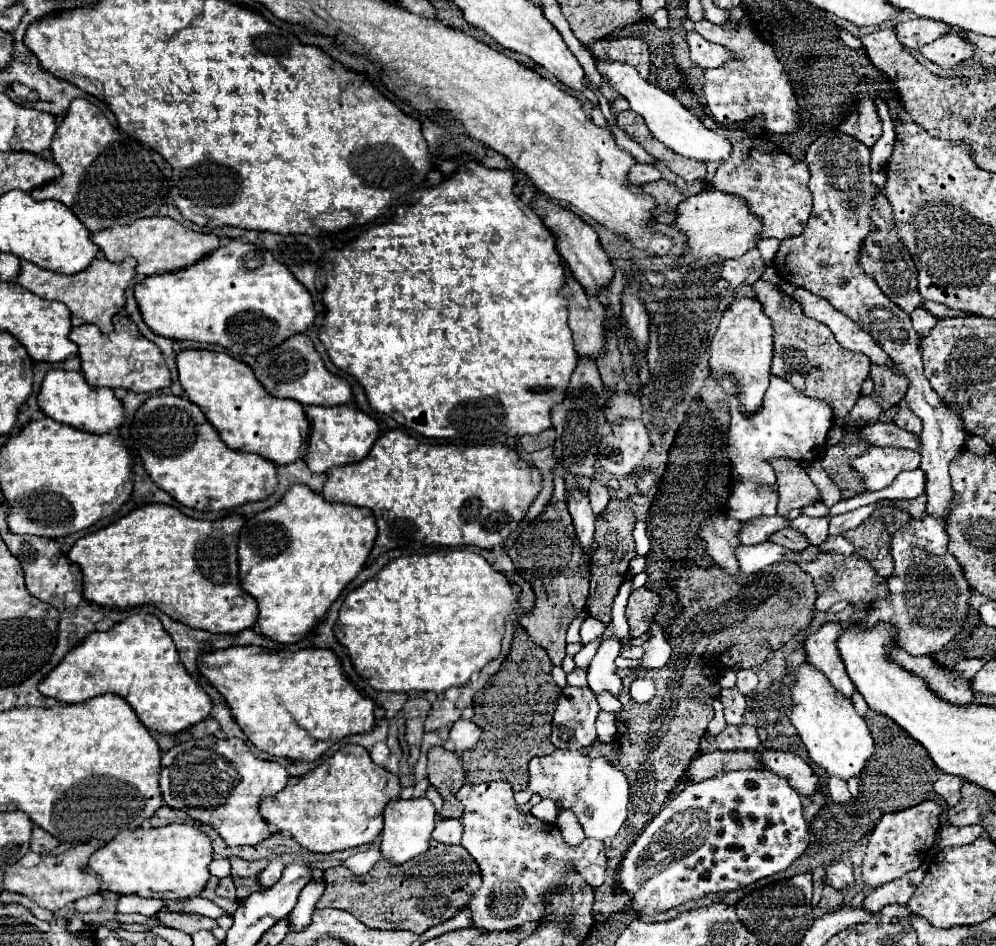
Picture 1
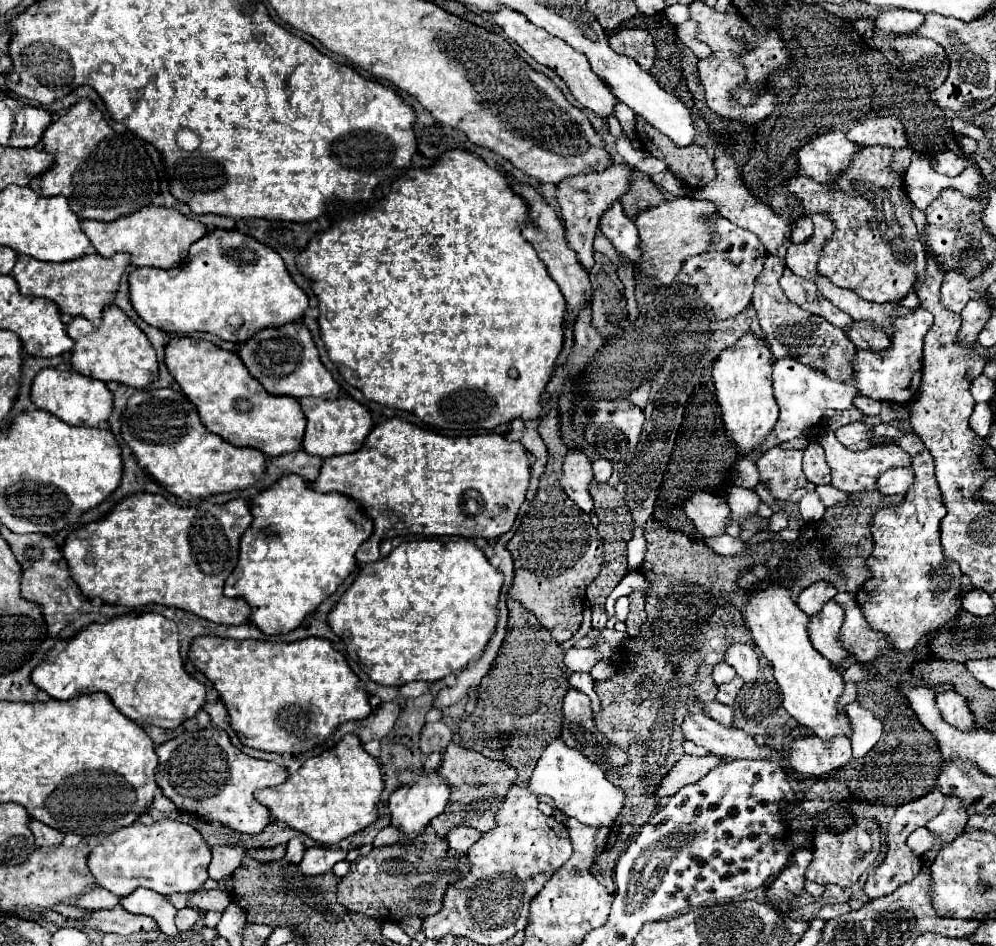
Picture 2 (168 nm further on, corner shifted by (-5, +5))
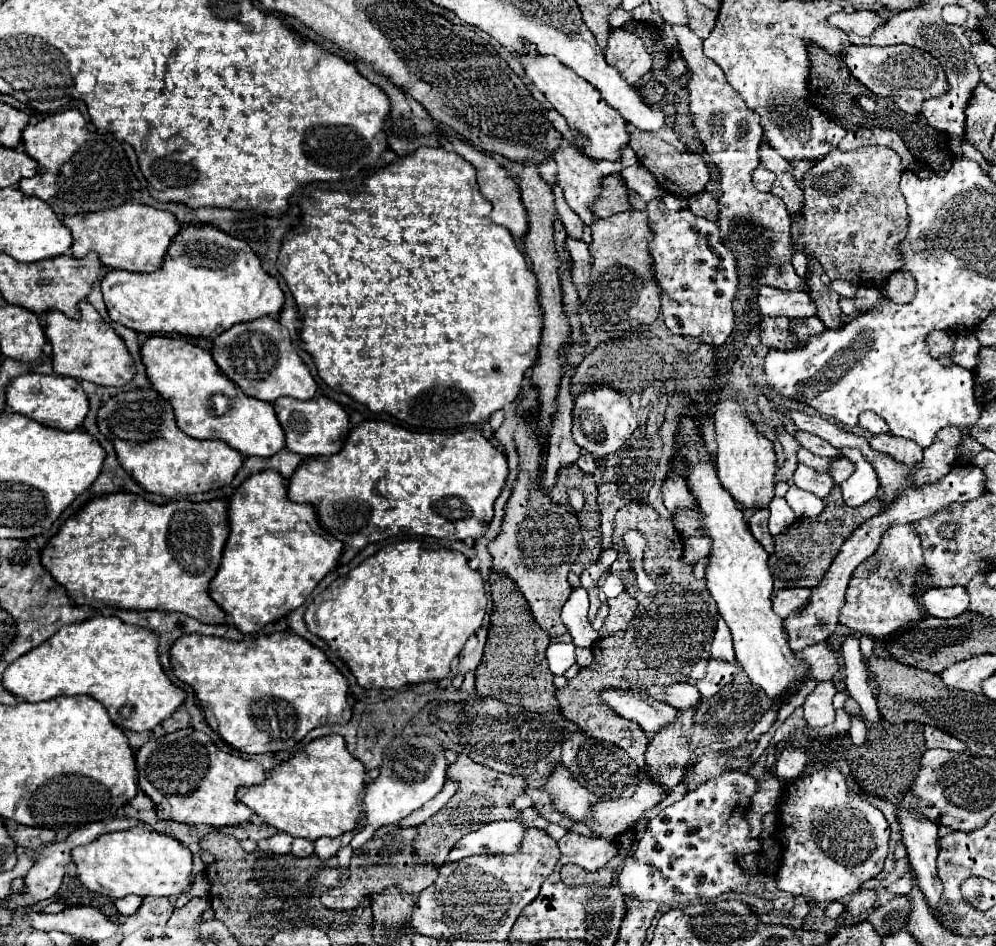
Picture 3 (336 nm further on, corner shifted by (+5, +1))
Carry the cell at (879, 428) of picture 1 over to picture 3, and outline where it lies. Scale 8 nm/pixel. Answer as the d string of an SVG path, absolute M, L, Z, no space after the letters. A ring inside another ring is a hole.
M797 431L795 433L795 439L805 447L809 449L811 453L815 455L821 455L821 457L831 457L831 455L841 455L839 449L835 449L833 445L829 445L827 441L823 441L821 437L813 435L813 433L805 433L805 431Z

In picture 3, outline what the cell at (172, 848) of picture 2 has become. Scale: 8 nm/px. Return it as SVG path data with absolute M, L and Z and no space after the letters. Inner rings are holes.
M133 827L127 831L115 831L101 835L85 847L75 847L71 851L73 863L77 865L79 881L95 893L101 893L111 899L121 899L129 893L147 897L177 897L189 891L191 875L191 851L183 847L177 839Z

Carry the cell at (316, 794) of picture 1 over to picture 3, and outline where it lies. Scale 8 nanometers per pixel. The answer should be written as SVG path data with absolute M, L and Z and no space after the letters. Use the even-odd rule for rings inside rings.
M333 733L311 741L297 755L267 771L263 783L239 787L237 799L253 809L267 825L273 825L291 837L315 841L319 837L337 837L355 829L359 815L363 813L363 777L363 763L347 751L345 739Z

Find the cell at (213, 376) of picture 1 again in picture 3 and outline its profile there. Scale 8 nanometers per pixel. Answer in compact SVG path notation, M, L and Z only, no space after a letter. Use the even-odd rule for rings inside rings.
M153 335L141 345L141 359L145 363L147 379L151 381L153 389L163 399L167 399L171 403L179 429L183 433L187 433L189 437L193 437L193 439L219 439L243 455L259 455L259 457L271 457L285 447L283 429L279 429L279 421L277 421L277 415L273 411L273 405L243 395L243 391L239 391L239 387L235 387L235 383L231 383L231 379L227 379L219 371L217 363L211 359L209 351L205 351L197 345L191 345L183 339Z

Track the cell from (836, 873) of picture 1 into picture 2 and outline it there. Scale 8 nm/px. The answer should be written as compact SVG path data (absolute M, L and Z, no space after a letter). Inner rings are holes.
M861 821L859 825L853 825L845 833L829 833L825 829L825 823L819 823L817 835L813 841L813 861L805 871L805 877L809 881L815 881L819 885L835 883L839 887L851 887L857 883L859 875L875 861L879 853L879 825L875 821Z

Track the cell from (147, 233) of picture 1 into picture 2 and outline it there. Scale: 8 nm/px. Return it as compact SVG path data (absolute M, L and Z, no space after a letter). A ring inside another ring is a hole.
M145 207L145 211L137 211L137 215L127 215L125 219L117 219L117 223L97 223L97 221L83 221L83 231L103 257L113 257L119 251L131 253L131 263L135 267L159 267L159 269L173 269L177 267L191 243L207 235L207 227L199 221L193 221L181 215L173 207Z

